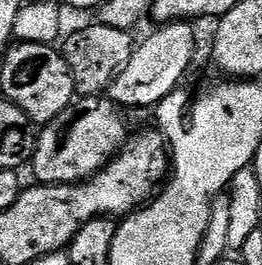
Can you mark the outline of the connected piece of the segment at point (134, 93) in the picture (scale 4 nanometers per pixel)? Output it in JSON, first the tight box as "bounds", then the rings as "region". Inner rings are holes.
{"bounds":[106,22,196,109],"region":[[[177,22],[157,27],[156,33],[149,40],[135,45],[128,65],[113,80],[106,93],[107,99],[119,104],[121,109],[148,108],[155,109],[168,96],[181,87],[184,75],[196,56],[196,32],[191,23]]]}

